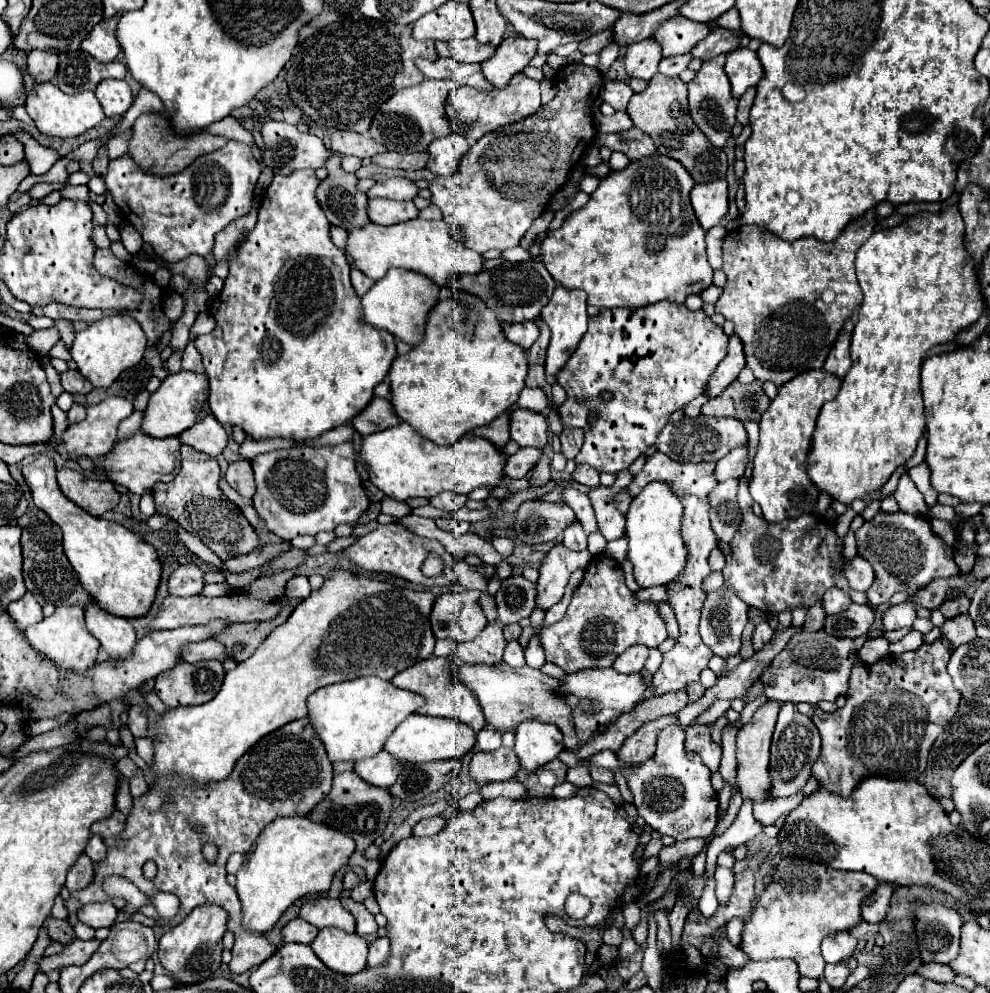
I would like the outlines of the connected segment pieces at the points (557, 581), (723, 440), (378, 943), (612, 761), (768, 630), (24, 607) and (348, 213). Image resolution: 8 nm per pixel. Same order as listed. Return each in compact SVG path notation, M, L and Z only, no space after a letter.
M556 543L546 553L540 567L536 607L548 611L552 605L556 605L564 595L570 575L580 567L588 567L590 559L592 559L590 551L572 551L562 543Z
M698 415L694 419L684 417L678 423L668 423L666 429L660 433L656 447L658 447L658 451L666 453L670 459L674 459L678 463L700 463L700 461L718 461L728 451L744 445L746 441L748 441L748 435L746 435L742 421L736 421L732 417L716 419L716 417Z
M380 937L380 939L372 941L370 943L370 951L368 951L368 965L370 967L382 965L386 961L388 953L390 953L390 943L388 943L386 937Z
M668 725L658 733L658 745L652 759L638 765L624 765L614 751L600 751L586 765L606 767L610 771L626 775L628 789L634 795L634 805L646 825L662 835L672 835L678 841L692 837L708 837L718 821L718 797L710 783L710 769L700 757L688 757L684 747L684 731L676 725Z
M762 621L762 623L756 627L754 635L752 635L754 649L756 649L756 651L760 651L760 649L762 649L770 639L772 639L772 635L774 635L774 629L768 625L768 621Z
M26 593L22 599L12 601L12 605L8 605L8 613L14 617L14 621L16 621L16 625L20 629L26 629L26 627L30 627L30 625L34 625L34 623L44 619L42 607L34 599L32 593Z
M332 153L332 157L326 161L326 169L328 177L320 181L316 199L328 221L342 229L364 227L368 223L368 197L356 189L358 177L340 167L340 155L336 153Z

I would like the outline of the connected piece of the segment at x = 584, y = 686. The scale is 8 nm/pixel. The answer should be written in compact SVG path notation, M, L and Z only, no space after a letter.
M612 667L584 669L580 673L566 675L562 679L562 693L564 693L564 699L568 701L568 705L572 707L574 725L576 725L576 731L578 731L578 737L582 743L588 737L592 737L594 733L598 733L598 729L604 727L610 719L614 719L622 713L630 713L644 699L648 689L652 689L652 685L648 685L640 673L624 675Z

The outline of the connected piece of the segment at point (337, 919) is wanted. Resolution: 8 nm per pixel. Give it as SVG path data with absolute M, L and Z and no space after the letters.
M322 897L322 899L312 899L306 901L300 907L298 913L300 919L308 921L310 925L324 929L324 927L340 927L348 933L352 933L356 929L356 921L352 917L350 911L346 911L340 903L340 899L330 899L330 897Z

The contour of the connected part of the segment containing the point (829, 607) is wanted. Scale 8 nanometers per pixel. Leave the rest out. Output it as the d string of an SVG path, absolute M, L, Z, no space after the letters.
M832 587L832 589L822 597L822 605L824 605L826 615L838 615L838 613L842 613L850 603L852 603L850 595L844 593L844 591L838 589L838 587Z

